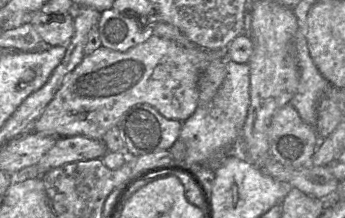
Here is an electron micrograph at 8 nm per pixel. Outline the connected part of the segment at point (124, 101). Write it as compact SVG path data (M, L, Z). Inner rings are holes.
M152 35L146 42L126 52L118 52L101 46L64 79L61 87L40 117L32 124L31 131L56 137L85 136L103 140L105 133L119 124L122 116L137 104L154 107L167 119L186 121L199 105L198 81L204 67L214 59L227 59L227 51L186 48L174 41Z

